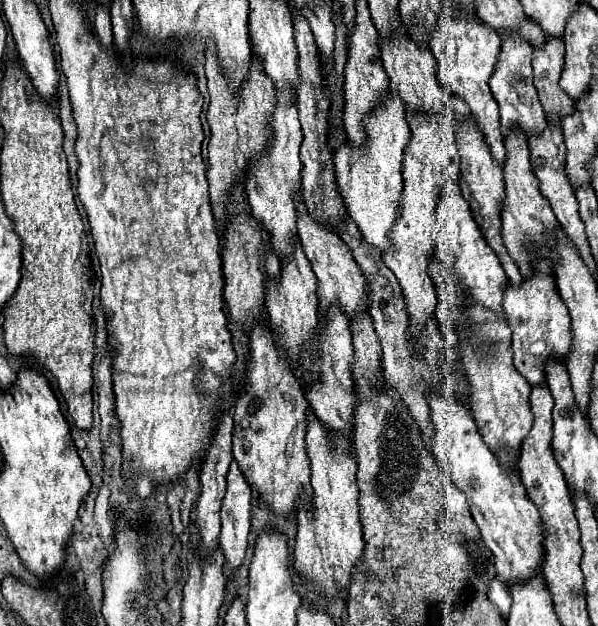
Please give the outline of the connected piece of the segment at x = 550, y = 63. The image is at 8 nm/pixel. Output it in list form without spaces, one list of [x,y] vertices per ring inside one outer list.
[[[548,37],[540,49],[532,53],[534,85],[540,103],[544,105],[546,119],[562,119],[572,109],[572,99],[560,87],[560,73],[564,67],[564,41]]]

